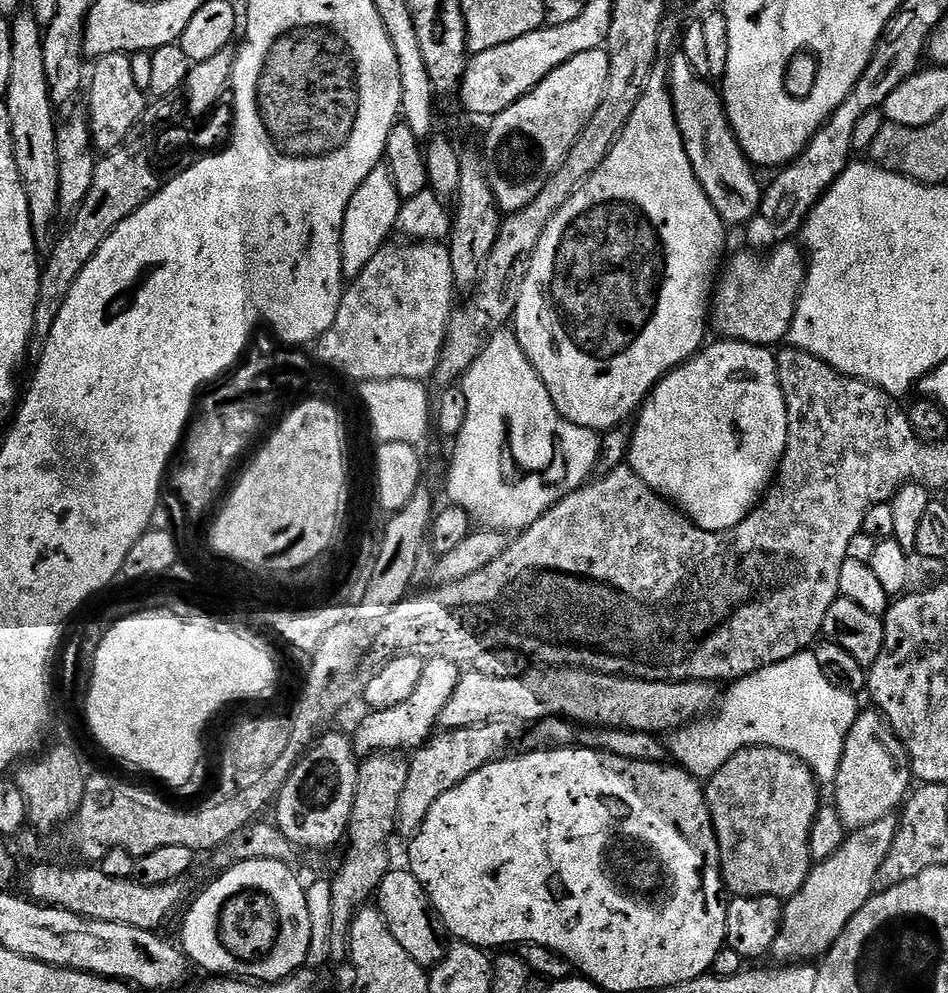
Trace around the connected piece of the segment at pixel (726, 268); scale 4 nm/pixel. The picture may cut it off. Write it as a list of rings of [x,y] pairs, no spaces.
[[[796,242],[776,245],[765,255],[768,257],[764,261],[755,260],[751,251],[743,251],[723,265],[710,301],[711,331],[726,340],[761,346],[779,345],[788,335],[808,273],[805,253],[802,248],[800,253]]]

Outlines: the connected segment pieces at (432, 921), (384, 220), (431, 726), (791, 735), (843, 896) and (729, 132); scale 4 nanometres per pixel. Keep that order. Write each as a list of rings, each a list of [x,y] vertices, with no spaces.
[[[393,867],[376,888],[374,904],[379,908],[382,918],[386,918],[386,926],[390,926],[390,934],[394,934],[398,946],[402,946],[402,950],[406,950],[406,954],[410,954],[418,966],[426,970],[435,968],[437,962],[444,957],[446,944],[440,941],[442,925],[422,882],[418,882],[418,878],[414,878],[407,867]]]
[[[384,162],[368,175],[358,190],[354,190],[344,211],[344,225],[340,231],[340,257],[345,277],[355,278],[366,262],[370,262],[370,258],[374,258],[374,254],[389,243],[391,236],[388,235],[393,235],[401,203],[392,176],[388,173],[388,165]]]
[[[446,658],[425,660],[422,679],[418,681],[414,694],[406,698],[406,702],[399,706],[369,711],[367,713],[369,716],[357,726],[356,733],[351,733],[352,748],[357,757],[367,758],[375,752],[400,752],[421,748],[437,731],[442,709],[446,707],[446,702],[450,702],[461,675],[461,665],[446,662]]]
[[[815,651],[799,652],[794,654],[794,658],[786,658],[782,662],[766,666],[735,681],[729,688],[732,689],[725,694],[724,701],[723,696],[719,701],[720,713],[717,716],[705,715],[671,733],[666,748],[671,757],[673,754],[676,758],[675,763],[679,767],[697,780],[707,782],[743,748],[777,748],[783,752],[792,752],[802,762],[809,764],[821,785],[835,785],[838,766],[846,750],[846,738],[850,734],[850,726],[854,726],[858,715],[857,697],[846,690],[838,690],[838,686],[834,686],[834,682],[830,682],[830,678],[822,674],[822,666],[818,666]]]
[[[895,815],[887,816],[886,818],[878,818],[878,822],[870,822],[870,826],[862,826],[861,828],[849,831],[844,837],[844,845],[838,850],[838,854],[830,854],[830,858],[819,861],[813,867],[812,873],[806,878],[806,882],[802,886],[802,890],[798,890],[798,894],[789,896],[784,905],[784,917],[782,918],[782,926],[778,938],[774,942],[771,950],[773,957],[777,956],[777,961],[780,962],[812,962],[817,958],[823,957],[834,946],[834,942],[846,930],[846,926],[854,918],[854,914],[858,914],[858,910],[862,910],[862,906],[866,906],[866,902],[871,900],[876,887],[874,886],[874,878],[878,874],[878,869],[882,867],[882,862],[886,862],[886,854],[890,854],[890,846],[894,846],[894,836],[898,834],[898,826],[900,825],[899,819]]]
[[[676,54],[672,61],[667,61],[666,67],[678,130],[682,134],[686,158],[690,158],[690,166],[694,166],[694,178],[698,178],[706,198],[710,198],[710,206],[714,206],[725,225],[748,225],[760,209],[762,183],[730,126],[723,95],[717,89],[715,92],[705,77],[699,76],[683,54]]]

